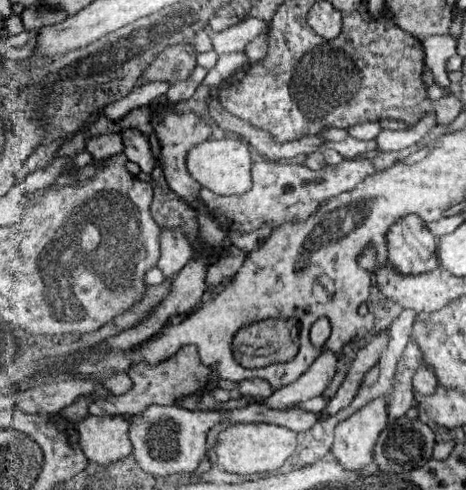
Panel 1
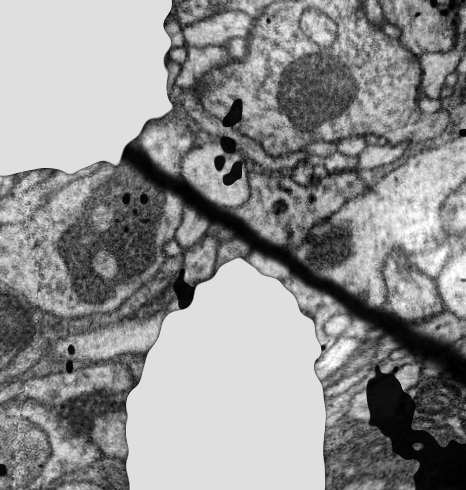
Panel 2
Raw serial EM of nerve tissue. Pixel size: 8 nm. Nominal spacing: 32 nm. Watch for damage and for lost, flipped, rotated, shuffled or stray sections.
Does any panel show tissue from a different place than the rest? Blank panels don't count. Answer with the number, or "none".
none

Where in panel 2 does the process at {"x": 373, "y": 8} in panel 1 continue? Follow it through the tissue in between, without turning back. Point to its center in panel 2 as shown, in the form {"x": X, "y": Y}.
{"x": 372, "y": 13}

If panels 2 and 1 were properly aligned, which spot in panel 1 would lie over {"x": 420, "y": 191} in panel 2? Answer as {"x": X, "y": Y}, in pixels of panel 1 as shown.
{"x": 443, "y": 173}

